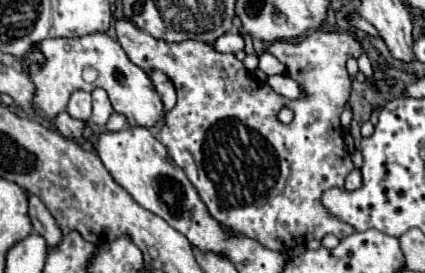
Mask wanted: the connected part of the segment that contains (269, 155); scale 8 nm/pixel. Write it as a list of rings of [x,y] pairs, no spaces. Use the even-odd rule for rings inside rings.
[[[121,19],[115,25],[117,41],[129,59],[139,65],[143,71],[159,69],[163,71],[175,85],[177,105],[163,115],[157,131],[157,139],[167,147],[169,157],[185,171],[193,187],[197,189],[201,201],[207,205],[207,211],[229,229],[233,235],[245,235],[257,239],[265,249],[283,251],[285,247],[305,245],[307,241],[321,241],[327,233],[333,233],[337,239],[345,239],[353,233],[353,227],[331,217],[325,207],[319,203],[325,185],[343,187],[345,177],[353,169],[351,155],[343,145],[343,133],[339,125],[339,117],[345,109],[349,97],[349,75],[345,69],[345,61],[349,55],[359,57],[363,47],[351,33],[345,31],[313,31],[301,43],[285,43],[275,41],[269,47],[269,53],[287,65],[287,75],[295,81],[303,83],[305,97],[289,101],[283,95],[277,95],[267,83],[261,83],[251,77],[241,61],[233,53],[219,53],[211,43],[201,41],[181,41],[181,43],[165,43],[133,27],[131,21]],[[295,103],[295,117],[289,125],[277,119],[277,113],[283,107],[291,107]]]

